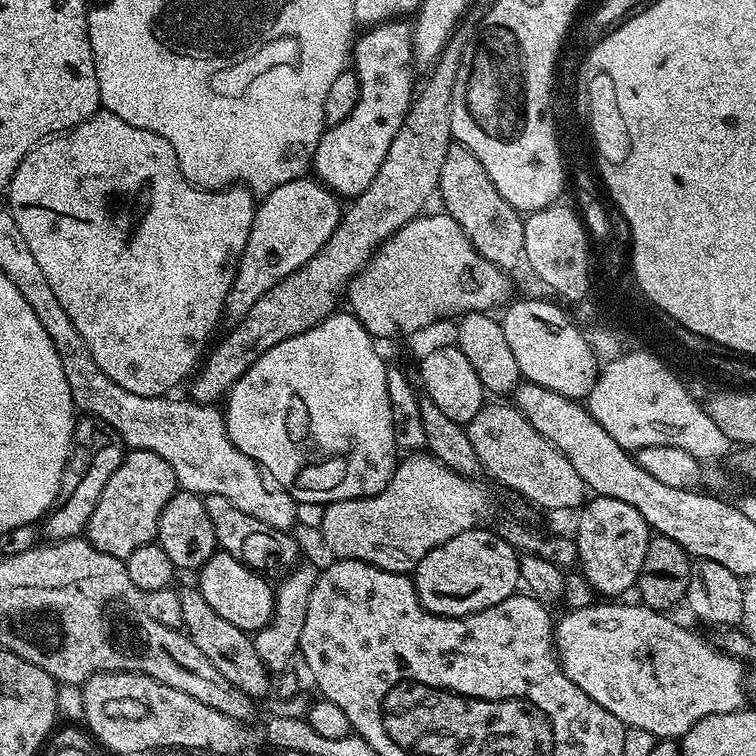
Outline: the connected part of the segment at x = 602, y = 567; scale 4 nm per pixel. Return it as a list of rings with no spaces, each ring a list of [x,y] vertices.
[[[605,496],[589,499],[578,515],[580,521],[574,531],[576,558],[579,571],[590,582],[592,589],[604,598],[620,598],[623,592],[633,591],[640,577],[642,562],[646,562],[650,539],[646,518],[642,518],[636,507]]]

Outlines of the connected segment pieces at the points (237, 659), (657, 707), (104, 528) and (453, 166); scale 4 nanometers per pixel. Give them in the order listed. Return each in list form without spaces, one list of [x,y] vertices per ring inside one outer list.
[[[199,587],[179,589],[180,601],[182,602],[182,618],[184,619],[183,631],[187,632],[188,637],[214,662],[214,667],[222,673],[234,686],[241,688],[244,693],[253,698],[264,698],[269,695],[270,673],[268,667],[258,658],[258,654],[252,645],[252,636],[249,633],[238,630],[231,622],[226,622],[210,605],[206,598],[202,598]]]
[[[597,602],[588,608],[574,608],[555,621],[554,647],[560,669],[578,690],[586,690],[598,706],[606,706],[628,728],[646,730],[660,740],[676,740],[700,719],[745,707],[746,668],[741,661],[727,656],[713,641],[711,644],[698,633],[683,628],[671,620],[671,615],[647,608],[643,602],[620,603],[624,602]]]
[[[131,449],[118,470],[110,474],[110,482],[106,482],[106,490],[102,490],[102,498],[98,498],[94,514],[90,514],[86,538],[94,547],[102,550],[102,554],[127,560],[134,550],[138,550],[138,546],[155,541],[162,506],[170,502],[177,490],[176,475],[166,458],[158,458],[158,454],[150,450]]]
[[[453,143],[446,150],[446,158],[442,161],[442,174],[438,200],[441,200],[443,211],[462,226],[466,238],[486,258],[486,262],[494,262],[494,266],[505,270],[513,270],[524,260],[524,216],[516,211],[502,194],[498,194],[498,186],[490,182],[490,174],[482,170],[482,162],[466,146]]]

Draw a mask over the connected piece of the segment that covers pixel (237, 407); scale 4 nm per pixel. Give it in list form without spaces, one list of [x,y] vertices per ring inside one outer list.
[[[340,310],[328,316],[321,324],[316,324],[310,330],[302,334],[294,334],[286,338],[286,342],[278,342],[238,382],[233,386],[231,392],[226,397],[226,411],[224,412],[224,424],[228,428],[230,438],[246,458],[254,458],[263,466],[265,473],[276,483],[276,487],[285,488],[297,502],[310,502],[311,504],[323,504],[325,506],[338,502],[339,500],[357,500],[363,496],[373,496],[378,494],[390,482],[398,463],[398,449],[394,436],[394,418],[391,414],[390,395],[387,393],[387,372],[389,365],[384,364],[382,357],[376,353],[377,341],[364,328],[364,323],[357,316],[353,316],[351,311]]]

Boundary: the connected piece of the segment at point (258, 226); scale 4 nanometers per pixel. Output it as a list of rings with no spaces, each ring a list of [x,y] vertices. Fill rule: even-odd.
[[[301,178],[291,180],[278,190],[270,190],[270,194],[263,197],[256,205],[254,222],[250,226],[250,238],[246,242],[246,250],[242,254],[240,264],[236,268],[236,277],[232,283],[230,294],[226,294],[224,316],[235,322],[244,317],[282,278],[294,274],[334,234],[340,225],[342,204],[335,192],[329,190],[315,178]]]

